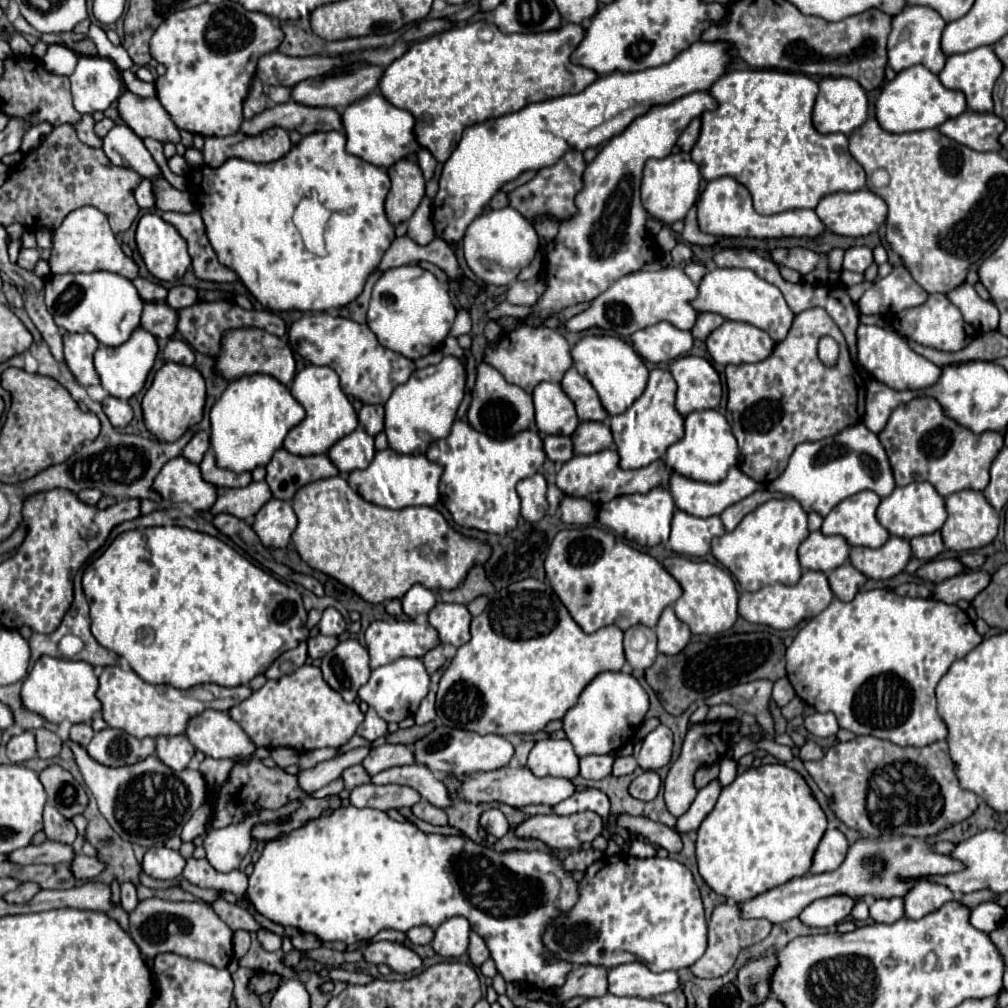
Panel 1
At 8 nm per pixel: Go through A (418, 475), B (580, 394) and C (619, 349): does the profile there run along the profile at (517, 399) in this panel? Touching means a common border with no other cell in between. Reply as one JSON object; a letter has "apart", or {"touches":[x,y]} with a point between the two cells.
{"A":"apart","B":"apart","C":"apart"}

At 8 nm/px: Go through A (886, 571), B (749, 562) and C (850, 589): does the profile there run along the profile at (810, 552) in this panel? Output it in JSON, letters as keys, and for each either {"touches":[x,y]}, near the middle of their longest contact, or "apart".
{"A":{"touches":[848,553]},"B":{"touches":[797,552]},"C":{"touches":[836,567]}}

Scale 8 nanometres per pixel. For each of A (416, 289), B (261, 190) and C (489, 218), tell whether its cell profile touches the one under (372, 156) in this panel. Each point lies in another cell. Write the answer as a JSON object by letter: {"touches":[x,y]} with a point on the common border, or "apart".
{"A":"apart","B":{"touches":[359,156]},"C":"apart"}

